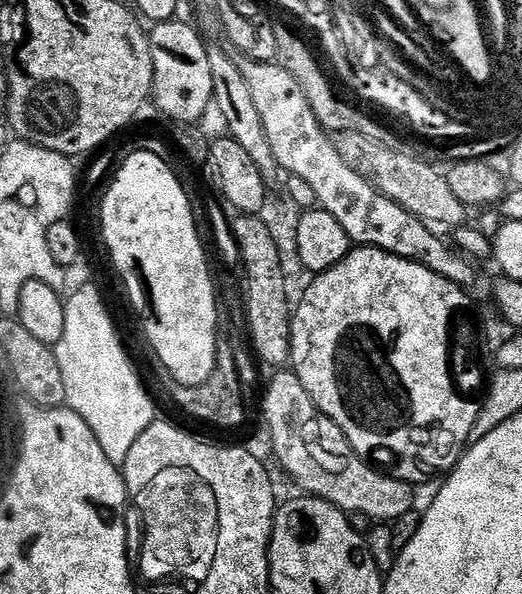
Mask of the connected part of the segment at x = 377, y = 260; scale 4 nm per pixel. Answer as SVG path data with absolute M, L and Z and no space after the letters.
M356 247L337 266L328 272L318 273L312 279L308 292L300 306L294 309L291 318L291 359L290 367L301 378L301 386L309 390L313 402L322 412L342 430L345 439L351 443L351 449L368 464L397 477L399 480L416 482L423 475L435 476L438 472L450 473L459 462L471 440L473 422L477 422L479 408L471 408L471 404L463 404L463 400L455 400L451 393L451 384L447 384L447 363L443 356L447 345L447 316L463 301L463 291L451 280L441 278L433 270L429 270L417 260L406 260L383 252L380 248Z

